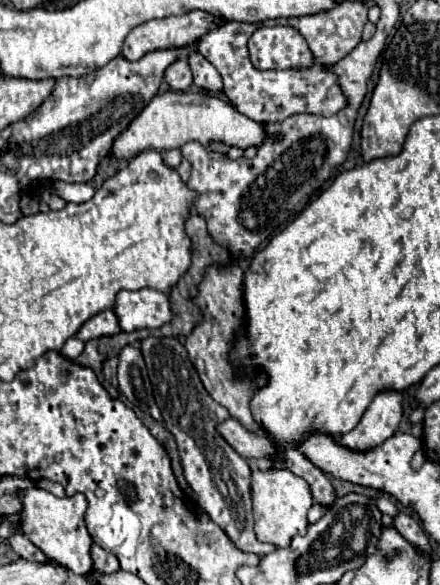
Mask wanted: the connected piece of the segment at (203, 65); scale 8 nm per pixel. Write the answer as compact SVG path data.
M196 50L190 52L188 64L192 68L194 84L198 88L204 88L208 92L220 92L222 90L222 78L220 78L218 70L200 52L196 52Z

